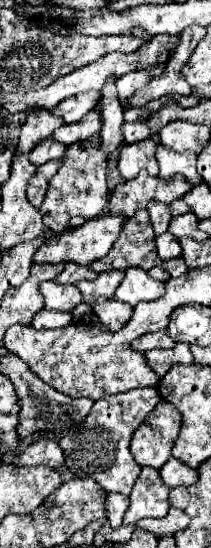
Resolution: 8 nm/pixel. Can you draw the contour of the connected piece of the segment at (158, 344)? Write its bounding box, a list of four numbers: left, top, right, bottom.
[133,330,175,352]

